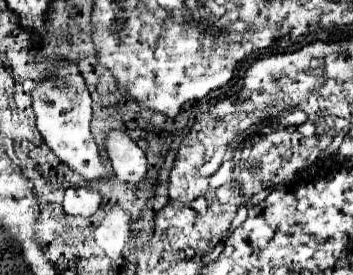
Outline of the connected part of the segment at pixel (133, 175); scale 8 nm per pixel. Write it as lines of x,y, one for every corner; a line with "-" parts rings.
110,131
106,137
106,149
112,169
120,181
134,185
144,181
148,173
146,155
124,131

